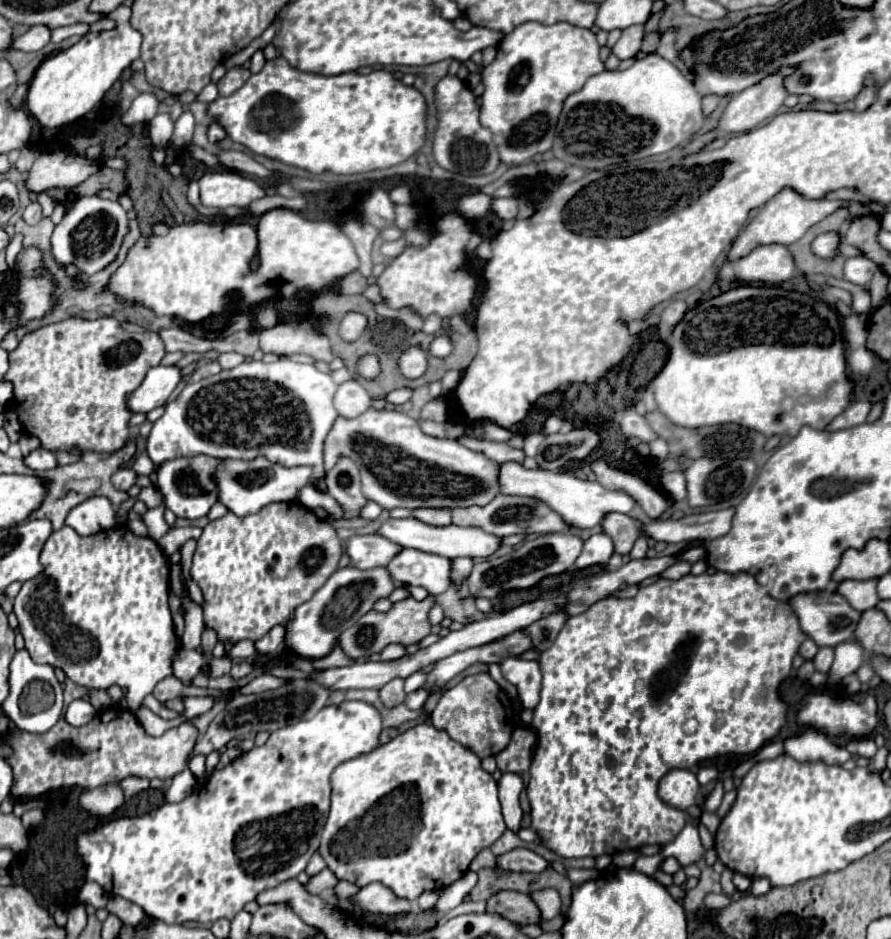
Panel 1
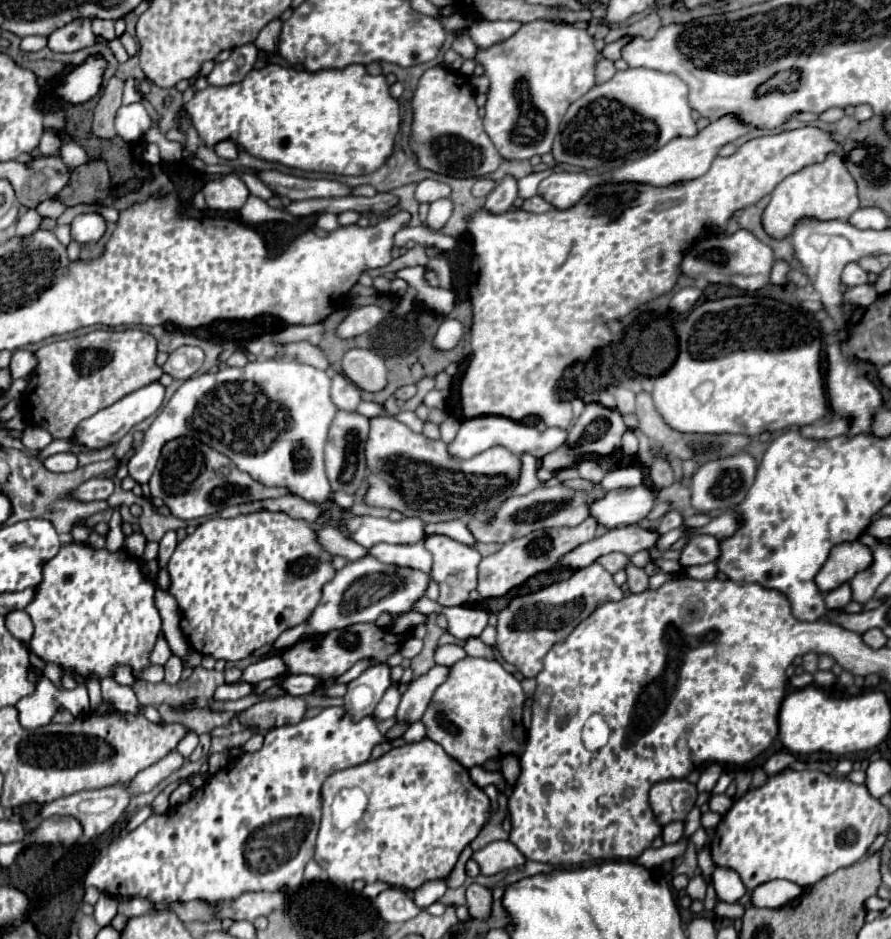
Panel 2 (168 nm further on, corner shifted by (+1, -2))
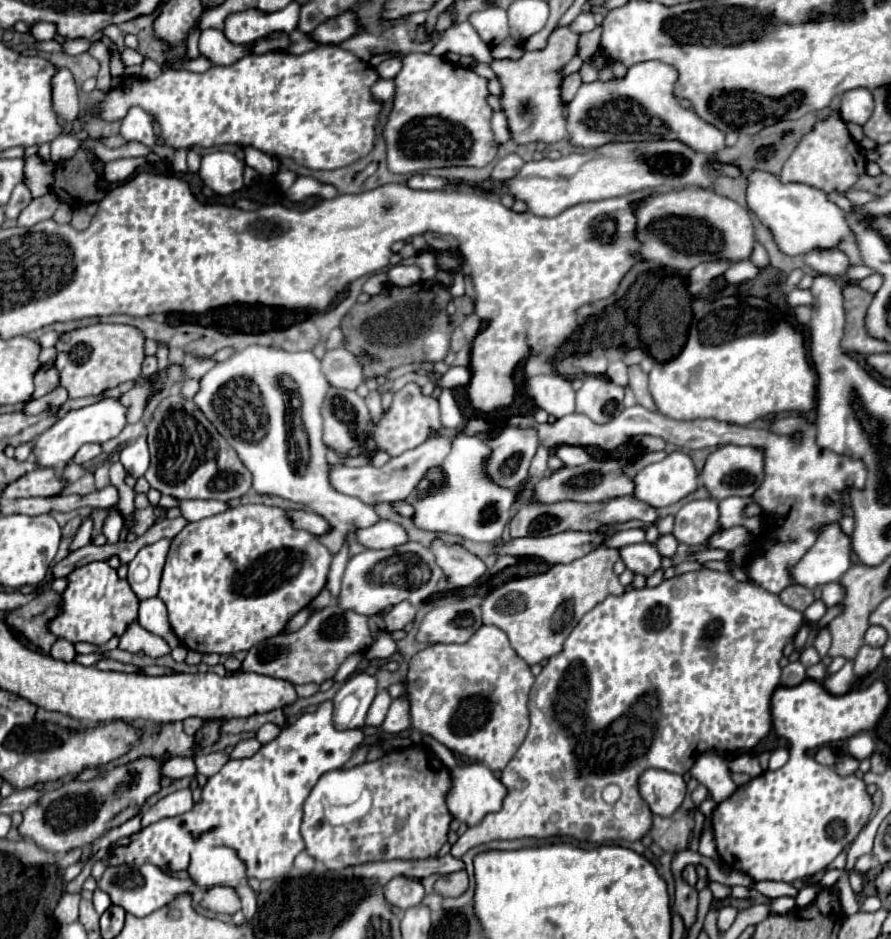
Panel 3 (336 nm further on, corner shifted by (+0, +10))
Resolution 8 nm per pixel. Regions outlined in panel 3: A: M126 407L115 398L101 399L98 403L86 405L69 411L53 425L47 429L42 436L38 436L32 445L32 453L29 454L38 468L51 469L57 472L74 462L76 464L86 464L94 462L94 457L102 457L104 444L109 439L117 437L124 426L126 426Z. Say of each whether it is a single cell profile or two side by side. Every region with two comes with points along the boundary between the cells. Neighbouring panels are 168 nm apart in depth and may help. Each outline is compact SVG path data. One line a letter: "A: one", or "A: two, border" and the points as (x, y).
A: two, border (101, 444), (97, 442), (86, 443), (73, 456), (73, 461)

